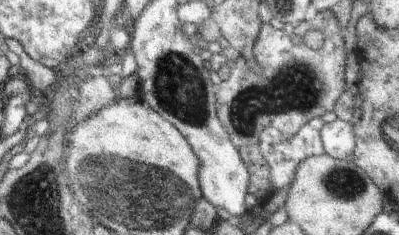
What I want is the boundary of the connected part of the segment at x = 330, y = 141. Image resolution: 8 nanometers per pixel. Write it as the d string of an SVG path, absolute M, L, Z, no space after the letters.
M337 118L321 128L325 153L338 160L349 160L355 149L353 124Z

